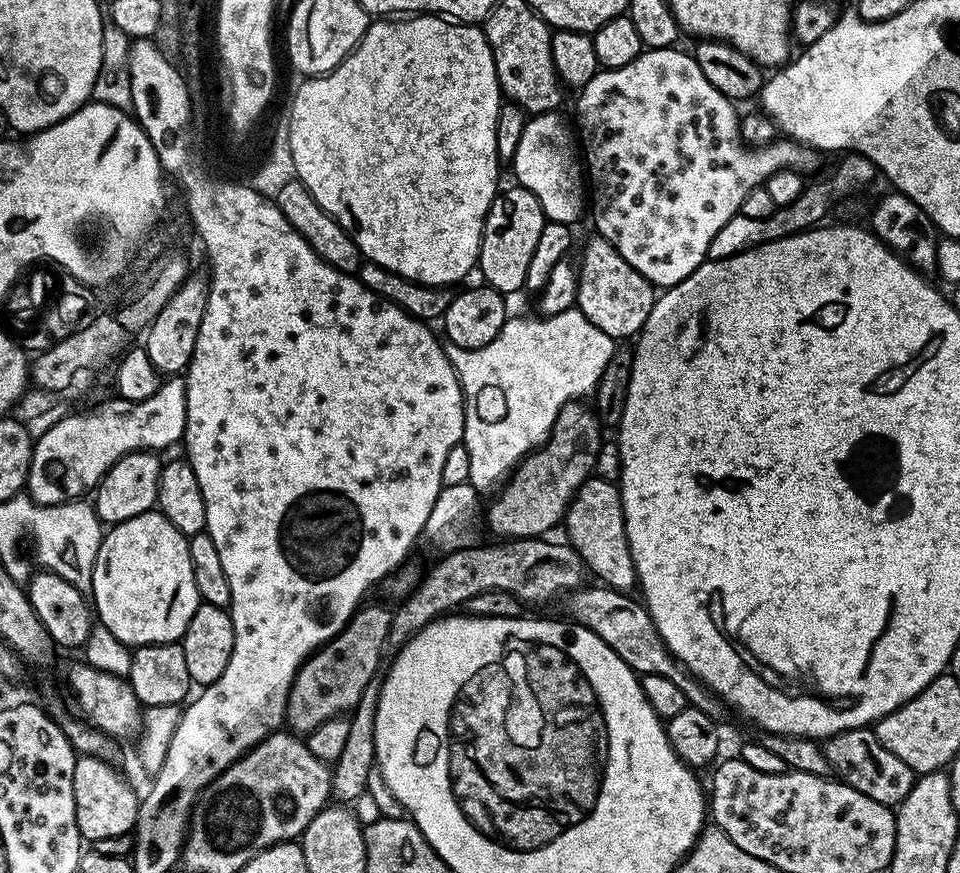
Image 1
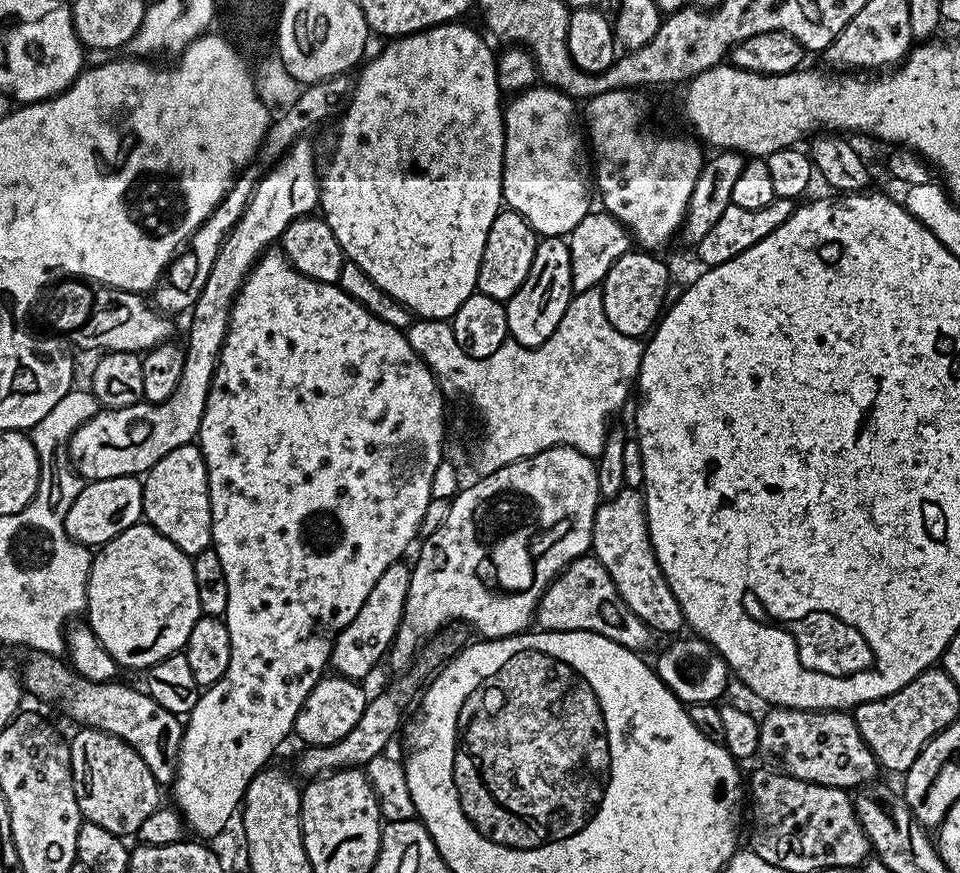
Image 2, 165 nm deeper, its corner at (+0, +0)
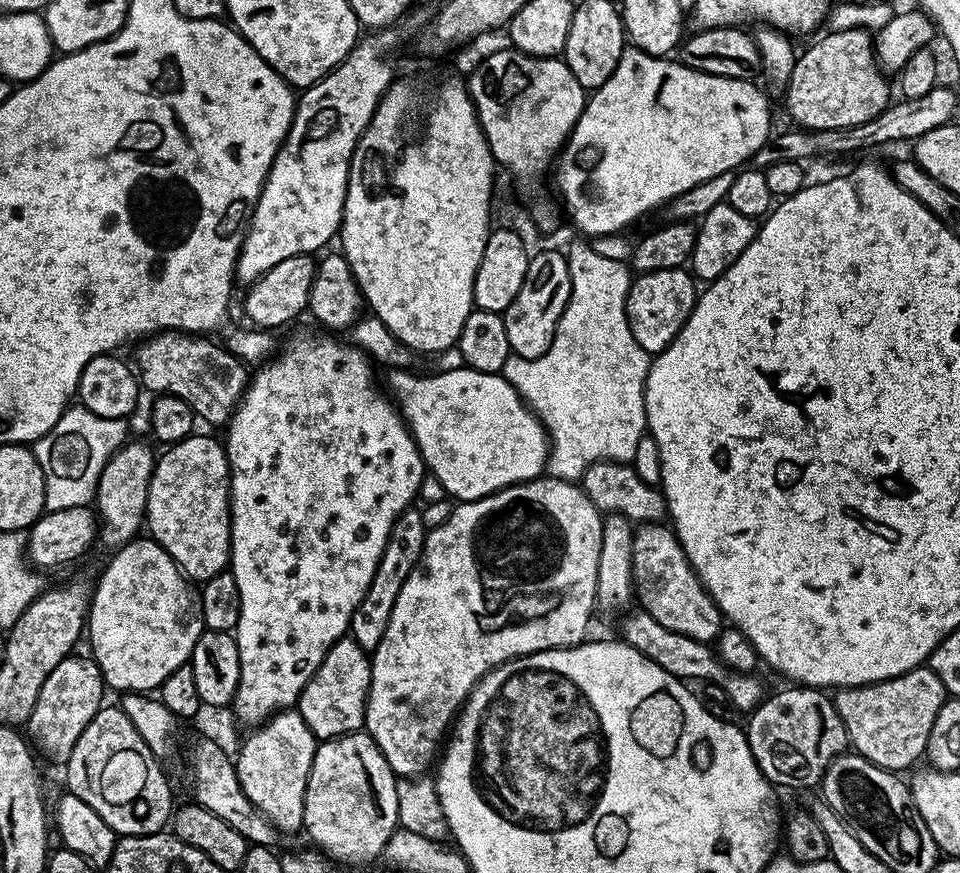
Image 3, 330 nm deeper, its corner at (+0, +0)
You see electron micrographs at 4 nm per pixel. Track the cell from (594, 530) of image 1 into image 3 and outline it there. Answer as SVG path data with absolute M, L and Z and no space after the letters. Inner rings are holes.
M644 522L635 529L632 566L632 575L636 579L635 599L640 599L639 607L648 612L650 618L662 622L666 630L686 634L695 640L712 642L722 632L720 607L712 601L711 594L696 577L675 531L668 526L663 528L664 526L660 522Z

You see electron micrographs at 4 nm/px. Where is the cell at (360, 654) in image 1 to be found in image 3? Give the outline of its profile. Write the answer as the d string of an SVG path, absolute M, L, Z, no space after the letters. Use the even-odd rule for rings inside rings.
M419 511L403 512L394 522L380 564L376 567L374 578L366 590L366 598L362 598L362 602L352 615L351 639L359 642L366 650L375 650L378 642L382 642L382 634L386 634L392 607L398 598L398 590L402 590L402 582L406 582L406 578L414 570L416 563L420 561L425 535L424 517Z

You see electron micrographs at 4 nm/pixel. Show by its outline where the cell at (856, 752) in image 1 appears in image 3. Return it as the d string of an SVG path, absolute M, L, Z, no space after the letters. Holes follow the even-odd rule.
M784 686L781 692L765 695L747 717L746 735L750 754L769 785L812 788L821 783L826 770L849 747L846 726L835 703L823 691L807 686Z

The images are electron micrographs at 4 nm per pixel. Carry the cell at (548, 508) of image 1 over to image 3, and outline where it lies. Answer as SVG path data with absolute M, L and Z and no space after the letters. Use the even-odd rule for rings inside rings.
M545 474L535 480L527 480L521 484L512 484L509 488L498 490L489 496L477 500L465 500L453 507L450 518L442 522L442 526L431 529L425 535L424 549L420 561L414 570L402 582L402 590L398 590L398 598L392 607L390 622L386 626L386 634L382 634L382 642L371 653L372 681L368 691L368 705L364 715L364 728L368 735L374 738L378 750L386 758L386 762L400 778L420 778L424 772L437 759L443 741L449 735L454 721L465 700L474 690L474 686L492 668L504 664L526 654L534 654L551 648L573 648L589 635L588 623L592 620L592 610L597 607L596 583L598 582L599 551L602 548L602 528L604 517L599 508L590 502L579 483L559 475Z

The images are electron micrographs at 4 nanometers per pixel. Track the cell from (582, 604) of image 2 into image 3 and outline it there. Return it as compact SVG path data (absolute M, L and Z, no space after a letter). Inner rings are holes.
M643 610L637 611L637 616L628 616L624 620L623 643L629 644L634 650L638 650L650 662L662 666L670 674L680 677L685 682L692 680L709 680L712 684L717 684L726 695L732 699L731 707L743 714L751 714L760 701L766 695L766 689L762 681L751 671L729 670L720 665L720 660L711 652L709 645L702 640L695 640L686 634L678 634L674 630L666 630L662 622L650 618L650 614Z

